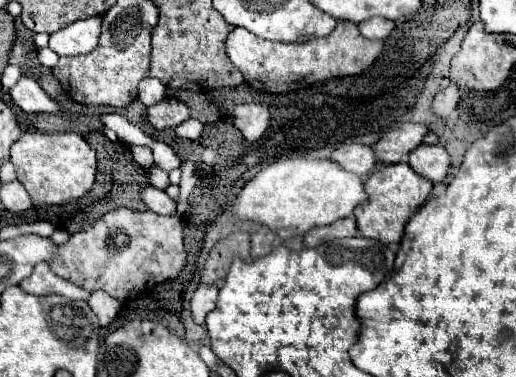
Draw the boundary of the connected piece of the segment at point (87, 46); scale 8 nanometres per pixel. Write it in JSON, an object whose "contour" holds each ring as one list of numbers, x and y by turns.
{"contour":[[90,17,84,21,74,21,68,27,50,35,50,49,58,55,78,55,90,53,100,35,100,17]]}

